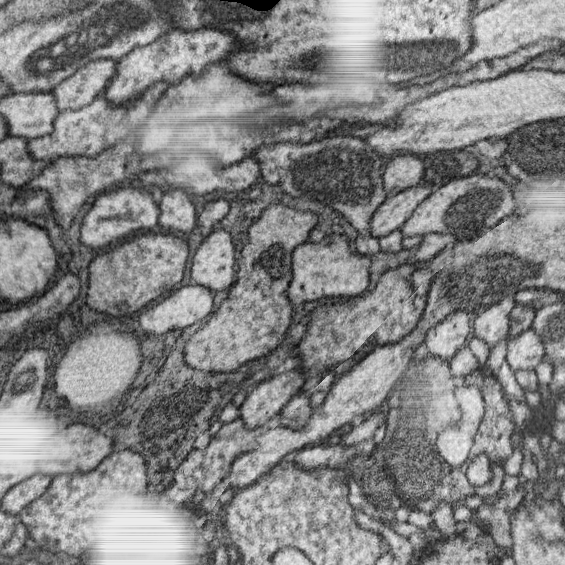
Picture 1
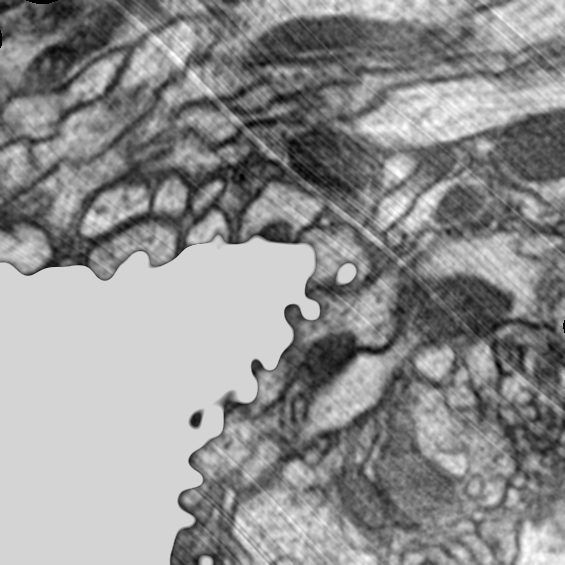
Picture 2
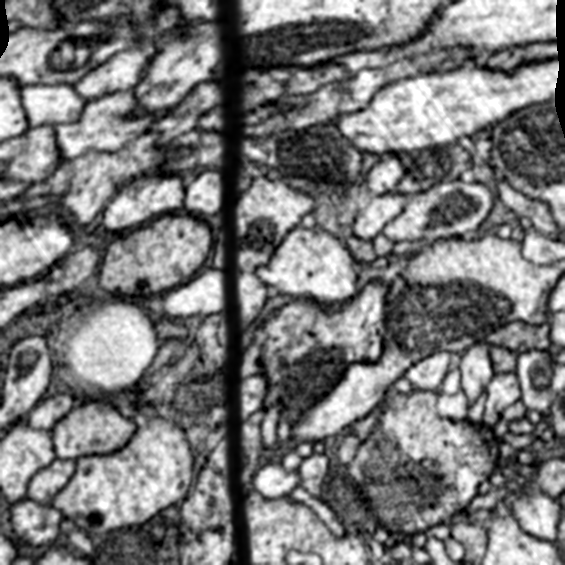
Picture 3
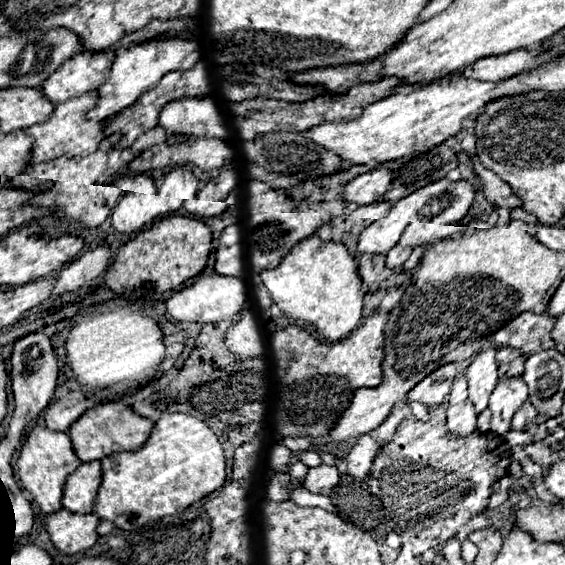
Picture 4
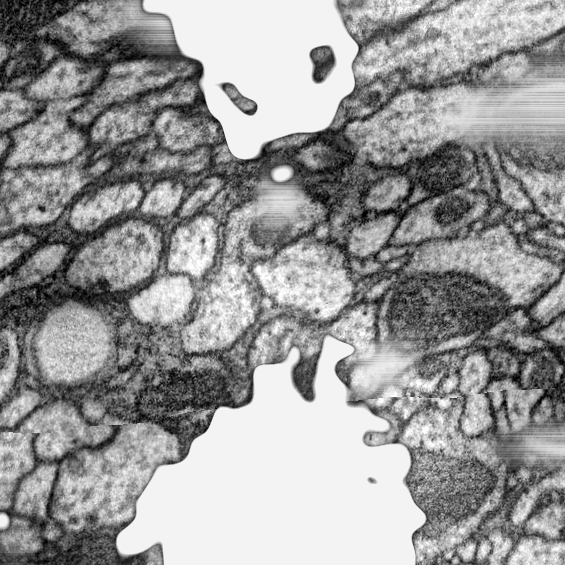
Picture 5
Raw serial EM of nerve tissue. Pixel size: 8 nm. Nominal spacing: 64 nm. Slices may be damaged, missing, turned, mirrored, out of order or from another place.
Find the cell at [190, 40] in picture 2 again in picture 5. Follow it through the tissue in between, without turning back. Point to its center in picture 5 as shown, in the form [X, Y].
[126, 80]

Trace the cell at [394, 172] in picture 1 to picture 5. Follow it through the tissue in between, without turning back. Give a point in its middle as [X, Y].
[392, 192]

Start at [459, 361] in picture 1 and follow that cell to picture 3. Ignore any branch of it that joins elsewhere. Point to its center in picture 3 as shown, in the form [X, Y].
[455, 408]

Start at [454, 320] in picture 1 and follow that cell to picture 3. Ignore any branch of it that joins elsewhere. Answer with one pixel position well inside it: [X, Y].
[427, 375]

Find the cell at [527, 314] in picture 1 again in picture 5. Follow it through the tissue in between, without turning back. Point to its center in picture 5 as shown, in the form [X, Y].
[505, 364]

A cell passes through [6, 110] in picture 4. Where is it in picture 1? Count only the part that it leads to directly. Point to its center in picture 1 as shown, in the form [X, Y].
[30, 115]

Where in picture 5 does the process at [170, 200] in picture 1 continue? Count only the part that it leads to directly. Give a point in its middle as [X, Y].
[165, 199]

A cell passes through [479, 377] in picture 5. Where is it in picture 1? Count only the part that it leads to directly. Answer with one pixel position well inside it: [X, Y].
[494, 323]

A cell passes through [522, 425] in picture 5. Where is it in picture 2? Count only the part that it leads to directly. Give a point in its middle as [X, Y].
[517, 389]

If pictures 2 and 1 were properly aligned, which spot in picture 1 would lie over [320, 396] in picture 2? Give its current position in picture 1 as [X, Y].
[340, 392]

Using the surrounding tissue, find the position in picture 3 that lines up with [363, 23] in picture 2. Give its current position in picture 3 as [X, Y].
[368, 21]

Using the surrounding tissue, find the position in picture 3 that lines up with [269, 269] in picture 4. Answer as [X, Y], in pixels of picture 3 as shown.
[261, 260]

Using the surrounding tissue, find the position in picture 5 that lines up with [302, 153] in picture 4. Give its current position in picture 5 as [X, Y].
[337, 155]

